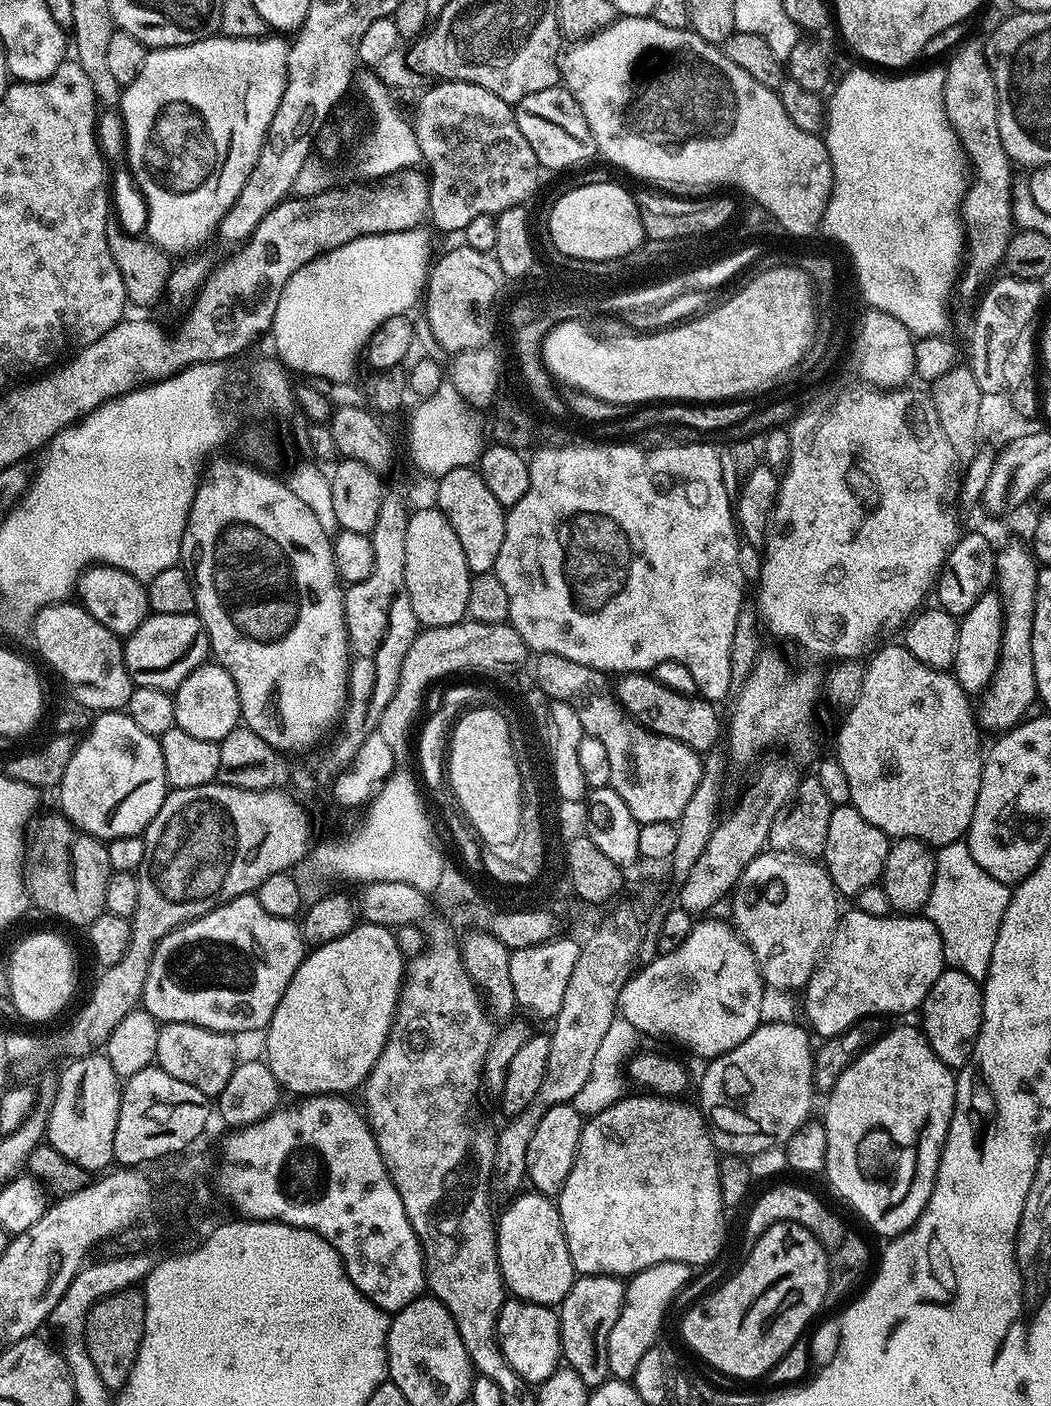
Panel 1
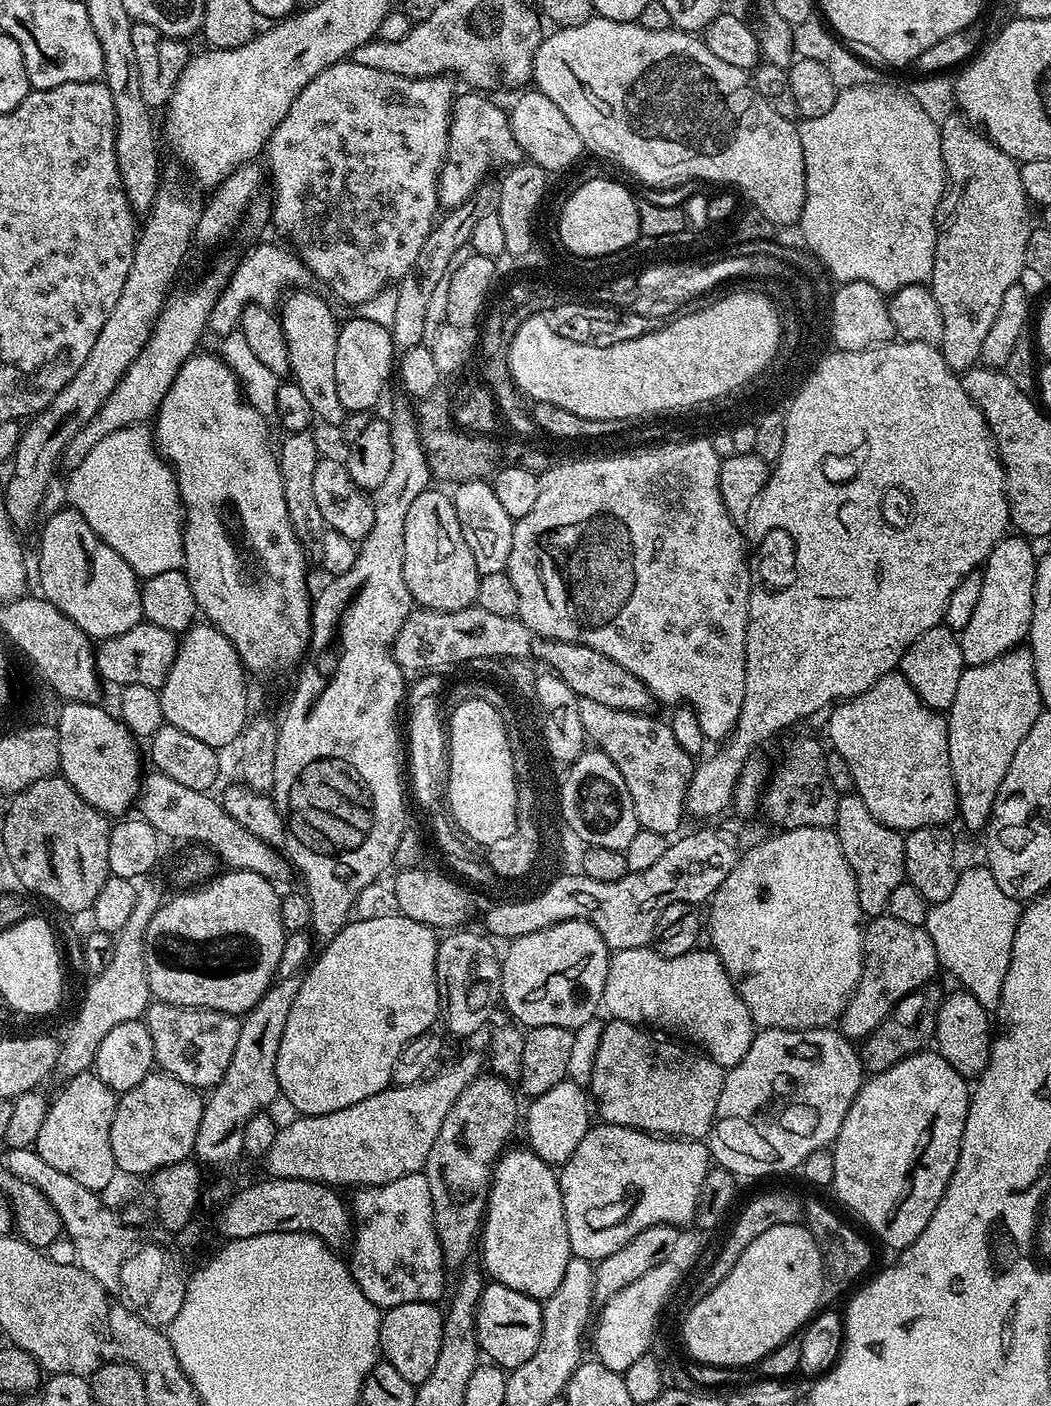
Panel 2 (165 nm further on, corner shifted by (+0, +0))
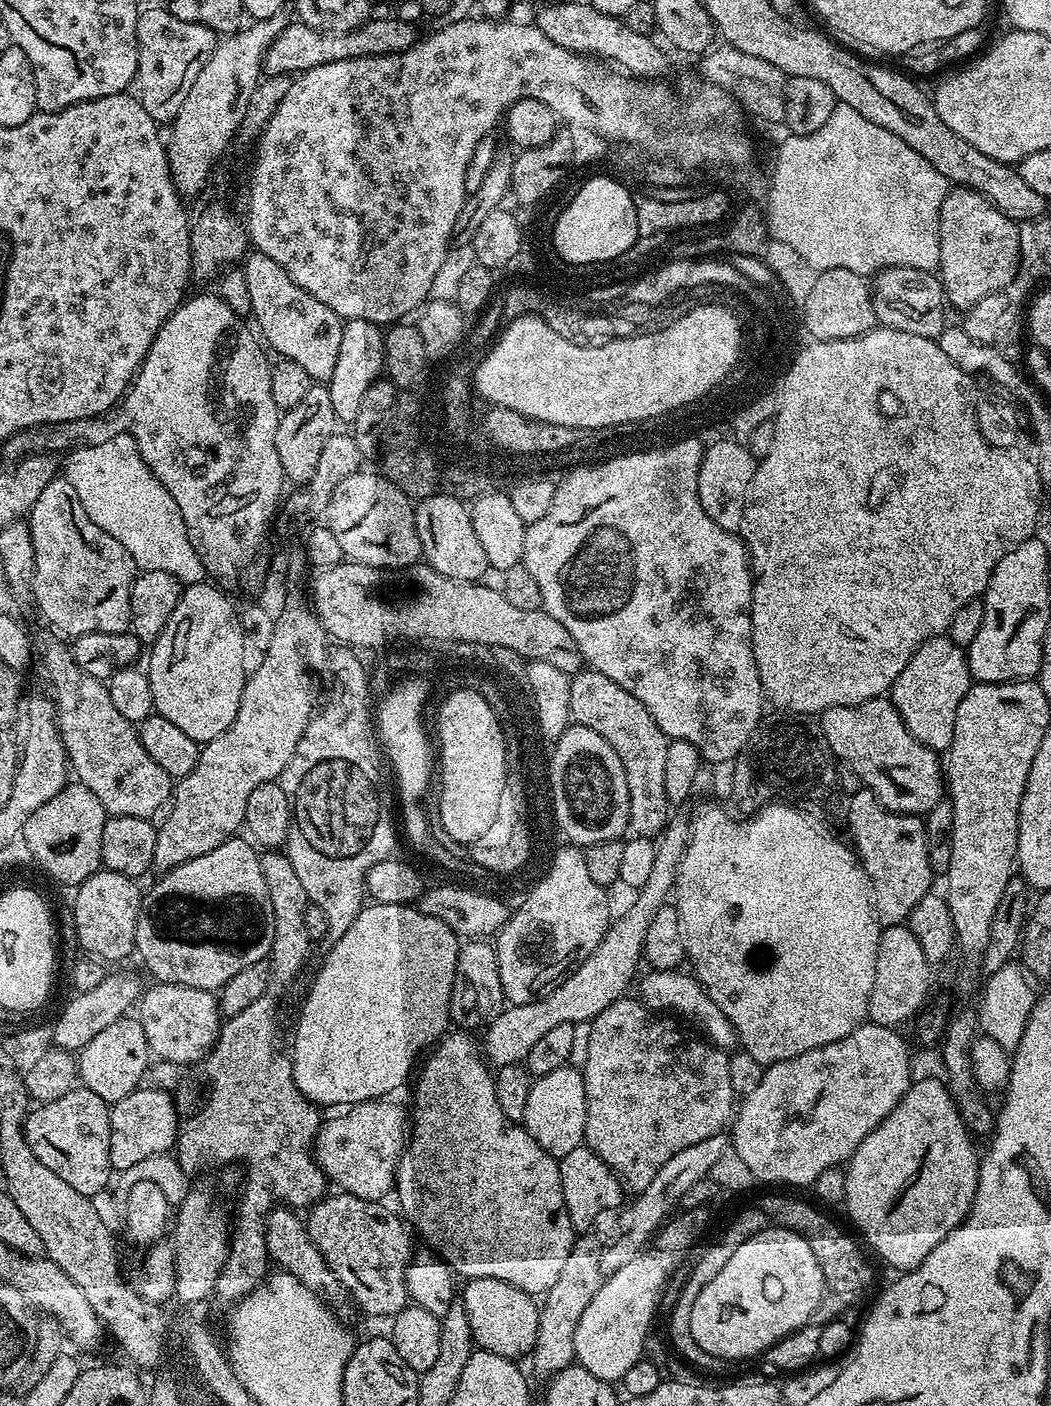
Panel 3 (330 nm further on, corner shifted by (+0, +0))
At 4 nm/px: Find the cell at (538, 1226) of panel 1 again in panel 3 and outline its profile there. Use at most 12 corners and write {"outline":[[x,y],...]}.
{"outline":[[471,1031],[419,1065],[403,1219],[457,1277],[548,1292],[560,1165]]}

